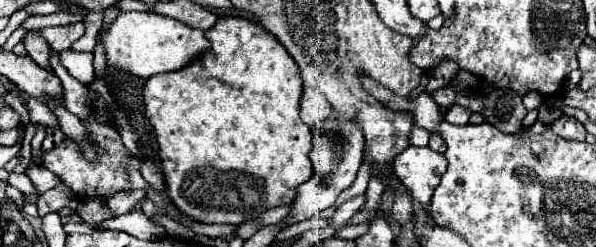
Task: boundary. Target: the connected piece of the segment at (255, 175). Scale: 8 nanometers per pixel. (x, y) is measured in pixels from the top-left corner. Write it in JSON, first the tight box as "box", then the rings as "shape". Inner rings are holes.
{"box":[143,17,315,225],"shape":[[[221,17],[205,33],[209,49],[189,65],[147,79],[143,97],[145,111],[155,129],[159,157],[173,203],[201,223],[241,225],[263,211],[287,205],[297,187],[315,173],[311,151],[313,133],[299,117],[303,81],[295,59],[261,25],[243,17]]]}

